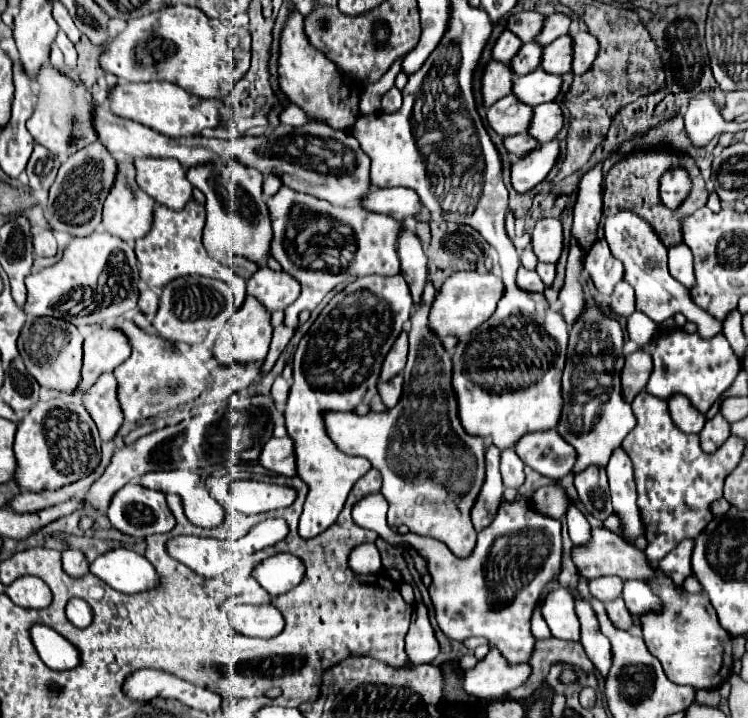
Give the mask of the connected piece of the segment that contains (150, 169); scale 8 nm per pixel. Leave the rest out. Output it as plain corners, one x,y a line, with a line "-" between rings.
136,159
138,185
160,205
180,211
192,199
192,185
178,161
172,159

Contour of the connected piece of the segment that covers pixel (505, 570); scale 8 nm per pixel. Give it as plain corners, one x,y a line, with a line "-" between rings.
374,493
372,497
366,497
352,509
352,517
360,527
376,531
386,543
390,543
390,545
409,544
428,561
428,571
432,575
432,585
428,589
430,589
432,603
436,607
436,619
438,619
440,629
450,639
456,639
456,641
464,641
468,637
486,637
490,641
490,645
498,647
502,651
502,655
512,663
530,661
534,645
536,645
536,637
530,631
530,617
532,617
534,605
536,605
542,589
560,575
560,561
562,561
562,535
560,535
562,525
560,525
560,521
536,511
528,497
520,497
516,501
502,501
494,521
484,531
478,533
478,543
476,543
476,549
472,551
472,555
466,559
458,559
438,539
418,536
411,532
402,535
392,531
386,523
386,511
388,511
388,503
382,499
380,493

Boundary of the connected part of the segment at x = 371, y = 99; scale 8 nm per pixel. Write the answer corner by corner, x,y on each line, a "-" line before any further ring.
404,57
396,59
396,61
392,63
392,67
382,75
380,81
370,83
370,85
366,85
366,87
362,89
362,95
360,95
360,113
362,113
362,115
376,113
376,111
380,109
380,99
382,99
382,95
394,85
394,79
396,79
396,75
400,73
400,67
402,67
402,59
404,59

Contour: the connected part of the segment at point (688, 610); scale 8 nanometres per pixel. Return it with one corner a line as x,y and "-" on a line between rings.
658,575
654,579
654,593
664,601
660,613
642,615
642,633
648,649
658,657
666,677
676,685
696,685
696,689
720,687
732,669
732,641
720,627
716,611
708,597
702,595
678,595
674,583
668,577

